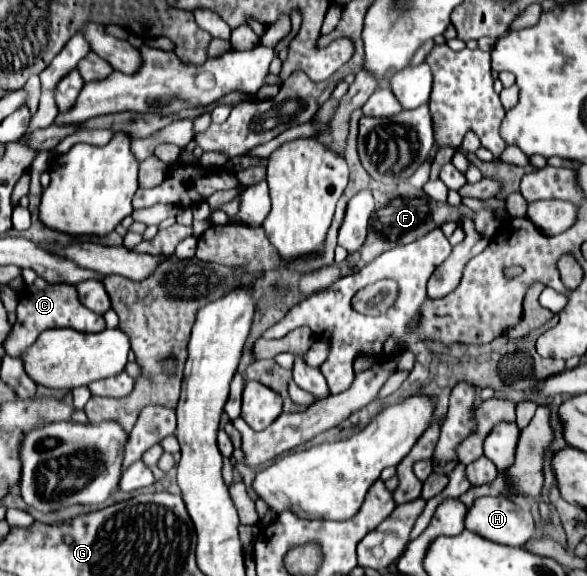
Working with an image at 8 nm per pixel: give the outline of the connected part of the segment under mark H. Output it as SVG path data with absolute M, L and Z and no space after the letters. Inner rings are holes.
M502 496L476 500L474 508L468 508L466 528L490 542L506 546L524 546L536 534L530 510L522 510L516 502Z

